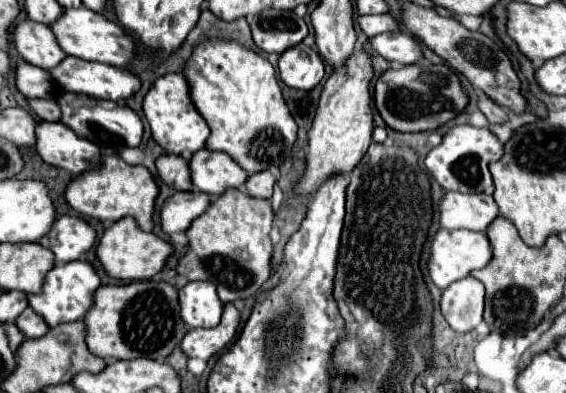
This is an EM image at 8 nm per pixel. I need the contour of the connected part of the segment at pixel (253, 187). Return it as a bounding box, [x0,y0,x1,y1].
[244,170,276,198]

